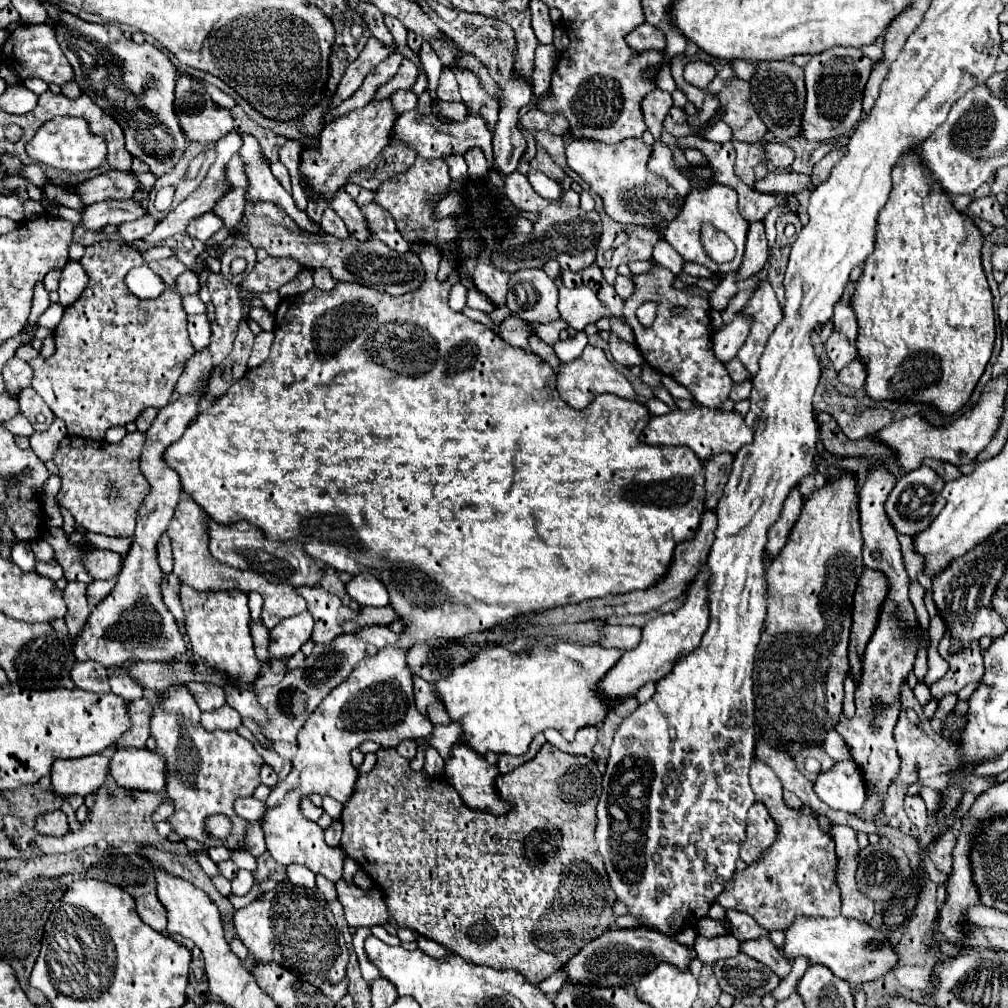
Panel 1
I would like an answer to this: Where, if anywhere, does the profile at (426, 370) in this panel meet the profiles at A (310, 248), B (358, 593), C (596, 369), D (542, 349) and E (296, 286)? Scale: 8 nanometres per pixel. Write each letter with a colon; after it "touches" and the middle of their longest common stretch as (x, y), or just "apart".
A: touches (386, 292)
B: touches (377, 579)
C: touches (592, 400)
D: touches (545, 360)
E: touches (298, 293)

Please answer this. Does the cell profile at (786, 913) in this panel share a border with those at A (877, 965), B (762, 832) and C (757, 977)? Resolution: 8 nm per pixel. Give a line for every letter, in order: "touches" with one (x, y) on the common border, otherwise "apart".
A: touches (809, 916)
B: touches (776, 827)
C: apart

